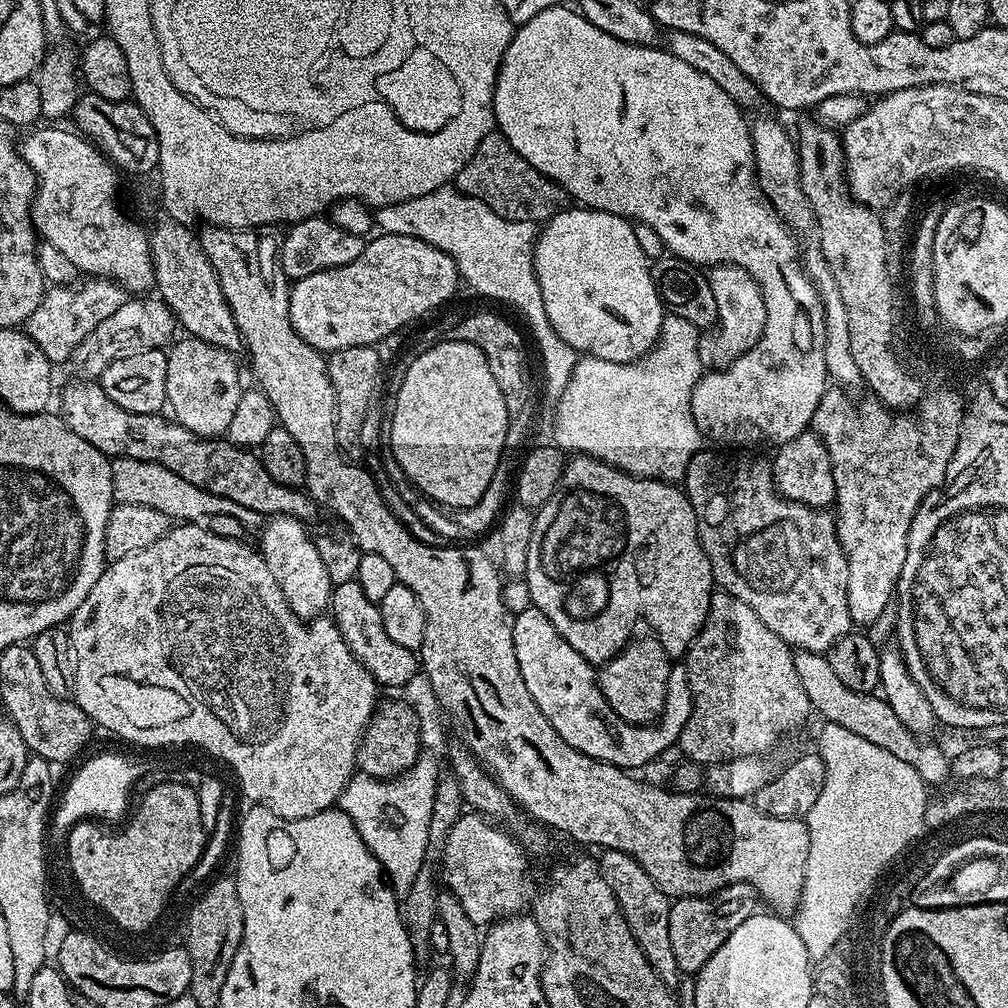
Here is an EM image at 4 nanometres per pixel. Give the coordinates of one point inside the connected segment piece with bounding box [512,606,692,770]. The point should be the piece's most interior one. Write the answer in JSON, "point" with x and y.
{"point":[564,684]}

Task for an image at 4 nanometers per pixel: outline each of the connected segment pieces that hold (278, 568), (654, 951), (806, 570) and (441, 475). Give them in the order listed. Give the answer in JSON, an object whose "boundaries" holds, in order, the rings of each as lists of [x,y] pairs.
{"boundaries":[[[[293,516],[271,517],[258,533],[258,539],[260,539],[258,551],[264,557],[266,566],[270,569],[270,574],[274,574],[274,582],[278,582],[278,590],[282,590],[290,610],[294,610],[294,614],[300,620],[311,622],[317,616],[329,611],[334,585],[330,574],[326,570],[326,562],[322,562],[322,554],[318,554],[315,539],[312,536],[308,537],[308,532],[304,528],[307,528],[305,521],[296,520]]],[[[606,848],[599,855],[598,863],[602,878],[606,886],[610,886],[620,912],[624,915],[626,926],[630,926],[630,934],[634,934],[634,942],[638,942],[638,946],[646,954],[650,966],[656,971],[663,984],[679,985],[682,973],[674,958],[674,946],[670,946],[670,910],[672,909],[670,898],[656,885],[654,878],[650,878],[650,874],[642,870],[640,863],[630,858],[630,854],[622,854],[618,850]]],[[[701,450],[692,456],[682,481],[696,515],[698,538],[712,567],[713,581],[734,598],[746,602],[789,648],[826,654],[847,632],[853,631],[846,602],[848,563],[838,542],[836,517],[828,508],[811,508],[788,500],[776,488],[772,466],[760,456],[727,456],[727,451]]],[[[449,338],[441,344],[428,346],[424,353],[419,355],[417,359],[410,365],[410,370],[406,372],[406,376],[402,380],[399,389],[394,393],[396,405],[394,406],[393,426],[391,427],[391,452],[393,458],[396,459],[399,470],[405,472],[407,479],[421,493],[425,492],[424,496],[429,501],[435,502],[437,505],[443,506],[448,510],[457,510],[459,508],[472,507],[479,502],[486,488],[490,486],[491,478],[494,477],[494,472],[502,463],[500,456],[506,452],[505,444],[507,442],[507,430],[510,419],[510,414],[506,410],[506,398],[502,398],[502,390],[498,386],[498,382],[494,382],[494,374],[490,374],[490,366],[486,362],[486,354],[482,354],[482,350],[478,350],[478,346],[474,346],[465,340]]]]}

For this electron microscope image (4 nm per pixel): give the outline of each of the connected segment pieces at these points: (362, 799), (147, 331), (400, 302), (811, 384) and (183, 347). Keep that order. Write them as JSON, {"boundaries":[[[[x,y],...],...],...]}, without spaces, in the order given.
{"boundaries":[[[[421,755],[414,766],[391,780],[376,780],[363,774],[353,775],[344,787],[338,807],[354,822],[362,842],[378,858],[388,877],[388,883],[403,894],[414,886],[418,870],[426,855],[431,807],[434,804],[435,786],[442,775],[442,768],[431,755]]],[[[128,298],[125,299],[122,306],[118,306],[118,310],[114,310],[114,314],[110,314],[110,318],[105,318],[100,325],[90,334],[86,334],[86,338],[82,338],[82,342],[74,350],[70,367],[77,373],[80,378],[98,378],[106,370],[106,366],[110,366],[110,362],[118,362],[118,358],[130,358],[130,354],[142,354],[146,350],[154,350],[155,348],[167,349],[173,343],[174,337],[178,332],[176,315],[171,312],[164,301],[159,298],[153,300],[144,300],[148,298]]],[[[380,234],[377,237],[377,240],[369,239],[365,243],[362,254],[358,254],[354,262],[310,274],[289,287],[290,322],[304,344],[314,346],[325,354],[337,352],[346,346],[374,346],[380,339],[406,329],[407,324],[414,323],[419,316],[424,316],[427,312],[434,311],[439,304],[446,303],[455,294],[456,287],[461,287],[460,272],[450,254],[413,236]]],[[[561,6],[559,8],[551,8],[550,10],[542,10],[542,14],[534,14],[534,18],[530,18],[530,22],[519,25],[519,27],[513,31],[512,41],[510,42],[510,46],[506,46],[506,54],[502,58],[500,69],[498,70],[496,89],[494,90],[494,106],[492,109],[496,115],[496,128],[508,139],[510,146],[514,146],[516,153],[522,158],[526,158],[526,162],[530,162],[530,166],[534,166],[534,170],[546,174],[546,178],[550,178],[558,186],[562,186],[564,191],[568,193],[569,197],[571,197],[577,205],[609,212],[615,216],[623,216],[624,219],[629,222],[650,226],[650,228],[658,234],[658,238],[664,243],[665,249],[667,249],[671,255],[679,258],[681,261],[687,262],[689,265],[715,266],[717,264],[737,264],[742,270],[746,270],[746,274],[750,274],[750,278],[754,278],[754,282],[762,290],[762,298],[766,302],[766,326],[762,330],[762,338],[749,350],[749,352],[742,354],[742,358],[738,358],[734,361],[730,367],[723,370],[712,370],[707,374],[701,375],[699,382],[694,386],[694,390],[692,391],[692,417],[698,426],[701,437],[708,439],[709,436],[710,439],[717,440],[717,442],[720,443],[717,445],[720,446],[728,446],[724,444],[772,444],[771,446],[779,446],[786,442],[790,442],[790,438],[798,438],[798,434],[809,431],[814,414],[818,410],[818,402],[823,398],[825,392],[827,392],[830,387],[830,377],[828,375],[828,367],[826,366],[824,307],[820,301],[820,295],[816,293],[816,288],[812,285],[812,279],[808,277],[807,272],[804,270],[804,265],[801,263],[802,252],[798,247],[798,237],[795,231],[793,231],[785,221],[780,219],[780,215],[778,215],[771,204],[764,199],[764,192],[760,189],[760,181],[756,177],[756,163],[754,162],[754,150],[752,149],[752,130],[749,121],[747,119],[744,121],[743,114],[745,113],[742,111],[740,105],[736,104],[735,101],[726,94],[726,91],[722,90],[721,87],[717,85],[717,83],[712,82],[710,78],[699,73],[698,70],[694,70],[694,67],[690,66],[689,63],[682,62],[680,58],[676,58],[669,50],[665,50],[663,47],[660,49],[660,46],[643,48],[637,44],[622,42],[618,38],[606,34],[606,30],[598,30],[598,26],[591,24],[585,16],[580,15],[579,11],[572,9],[571,12],[567,6]]],[[[195,338],[177,339],[167,349],[166,405],[171,419],[201,438],[220,438],[227,433],[242,391],[237,357],[225,348]]]]}

